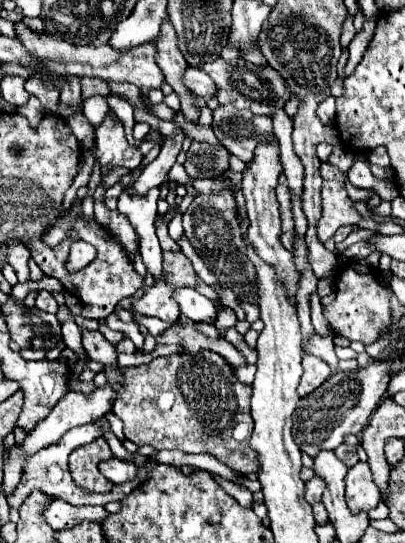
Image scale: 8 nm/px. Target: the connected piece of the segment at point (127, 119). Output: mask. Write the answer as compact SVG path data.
M109 97L107 99L107 105L111 105L111 109L115 111L115 115L119 117L119 121L123 123L123 127L125 127L125 135L127 135L127 139L133 143L133 137L131 137L131 133L133 133L133 125L135 125L135 117L133 117L133 107L127 103L127 101L123 101L123 99L117 99L117 97Z

